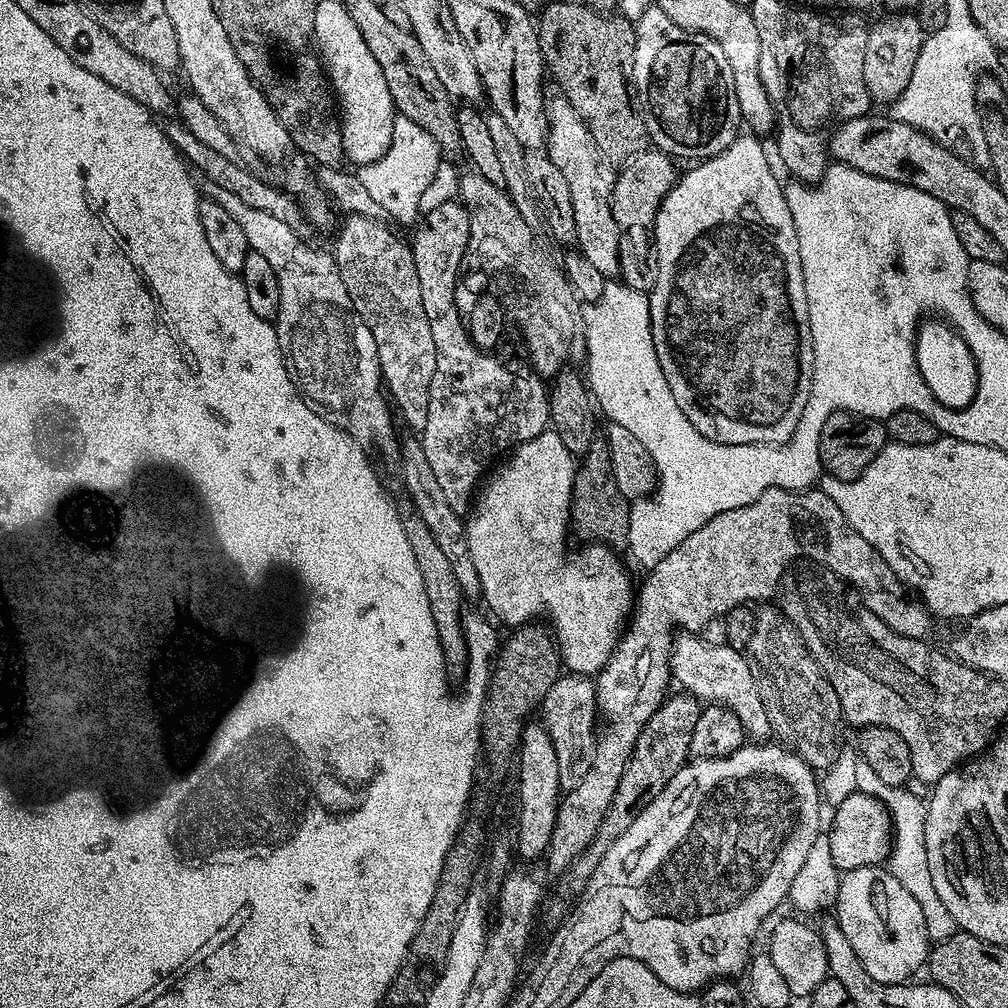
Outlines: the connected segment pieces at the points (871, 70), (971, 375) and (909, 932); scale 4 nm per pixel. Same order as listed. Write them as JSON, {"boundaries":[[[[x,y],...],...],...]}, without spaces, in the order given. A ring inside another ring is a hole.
{"boundaries":[[[[900,10],[895,14],[884,14],[880,21],[869,27],[866,38],[866,62],[862,62],[862,74],[866,74],[866,90],[877,105],[891,105],[906,90],[910,74],[914,74],[920,47],[926,35],[924,27],[911,11]]],[[[938,310],[930,316],[916,316],[912,340],[920,342],[918,346],[918,374],[934,398],[934,402],[952,414],[970,412],[978,400],[982,386],[982,368],[976,362],[974,346],[954,322],[952,314]]],[[[869,866],[843,873],[834,905],[834,915],[842,926],[842,934],[850,938],[850,946],[854,954],[858,954],[858,962],[866,966],[866,974],[870,974],[874,982],[902,984],[911,981],[915,977],[912,975],[927,965],[930,941],[926,930],[926,914],[922,914],[922,906],[918,906],[918,901],[904,889],[898,878],[891,876],[887,867]]]]}

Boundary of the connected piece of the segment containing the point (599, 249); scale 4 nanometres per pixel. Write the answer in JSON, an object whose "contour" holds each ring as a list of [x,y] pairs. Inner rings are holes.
{"contour":[[[553,95],[546,104],[548,117],[548,138],[546,154],[562,170],[562,178],[566,178],[566,186],[570,188],[570,206],[574,206],[574,226],[576,227],[575,247],[592,263],[592,268],[604,278],[620,276],[620,251],[618,250],[618,226],[612,213],[612,187],[618,172],[613,161],[598,150],[598,142],[590,134],[590,130],[578,118],[574,106],[564,96]]]}

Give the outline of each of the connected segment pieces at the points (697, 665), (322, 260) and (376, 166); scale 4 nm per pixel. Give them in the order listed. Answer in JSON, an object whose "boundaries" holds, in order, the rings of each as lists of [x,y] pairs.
{"boundaries":[[[[680,634],[672,645],[670,663],[672,680],[680,683],[685,693],[701,702],[720,704],[734,710],[734,714],[738,714],[738,722],[742,722],[745,733],[753,741],[764,742],[771,737],[768,735],[773,735],[774,729],[756,684],[756,674],[743,651],[729,648],[727,644],[710,646],[696,634]]],[[[205,179],[202,192],[207,199],[218,202],[242,226],[251,251],[263,254],[278,278],[278,310],[274,327],[286,370],[300,391],[300,397],[326,422],[352,437],[357,444],[373,444],[386,455],[395,457],[398,452],[398,435],[388,417],[390,400],[382,387],[378,346],[370,326],[353,310],[350,294],[342,286],[335,255],[307,244],[295,228],[246,206],[238,194],[222,190]]],[[[397,115],[392,121],[392,141],[386,154],[373,164],[363,165],[358,175],[370,198],[374,198],[374,202],[378,202],[378,206],[382,206],[389,217],[392,215],[400,224],[415,225],[421,215],[419,203],[422,194],[430,185],[441,161],[442,153],[434,138],[430,138],[422,126]]]]}

